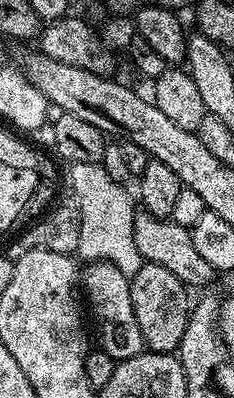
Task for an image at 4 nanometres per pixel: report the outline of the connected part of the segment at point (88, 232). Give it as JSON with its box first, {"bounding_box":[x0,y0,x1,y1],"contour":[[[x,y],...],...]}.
{"bounding_box":[67,163,145,276],"contour":[[[73,163],[68,171],[71,171],[67,175],[71,182],[70,194],[75,196],[81,209],[81,241],[78,254],[84,255],[84,260],[113,267],[125,276],[135,275],[145,261],[141,253],[137,253],[137,241],[133,241],[133,221],[137,207],[133,199],[131,204],[131,199],[123,188],[124,184],[109,177],[102,163]]]}

